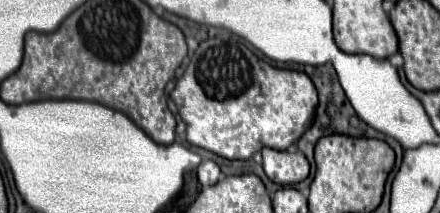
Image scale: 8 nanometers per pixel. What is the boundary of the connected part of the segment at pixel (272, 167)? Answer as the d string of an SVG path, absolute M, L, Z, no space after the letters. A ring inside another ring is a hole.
M262 149L262 167L270 181L278 185L294 185L308 177L310 163L302 151Z

